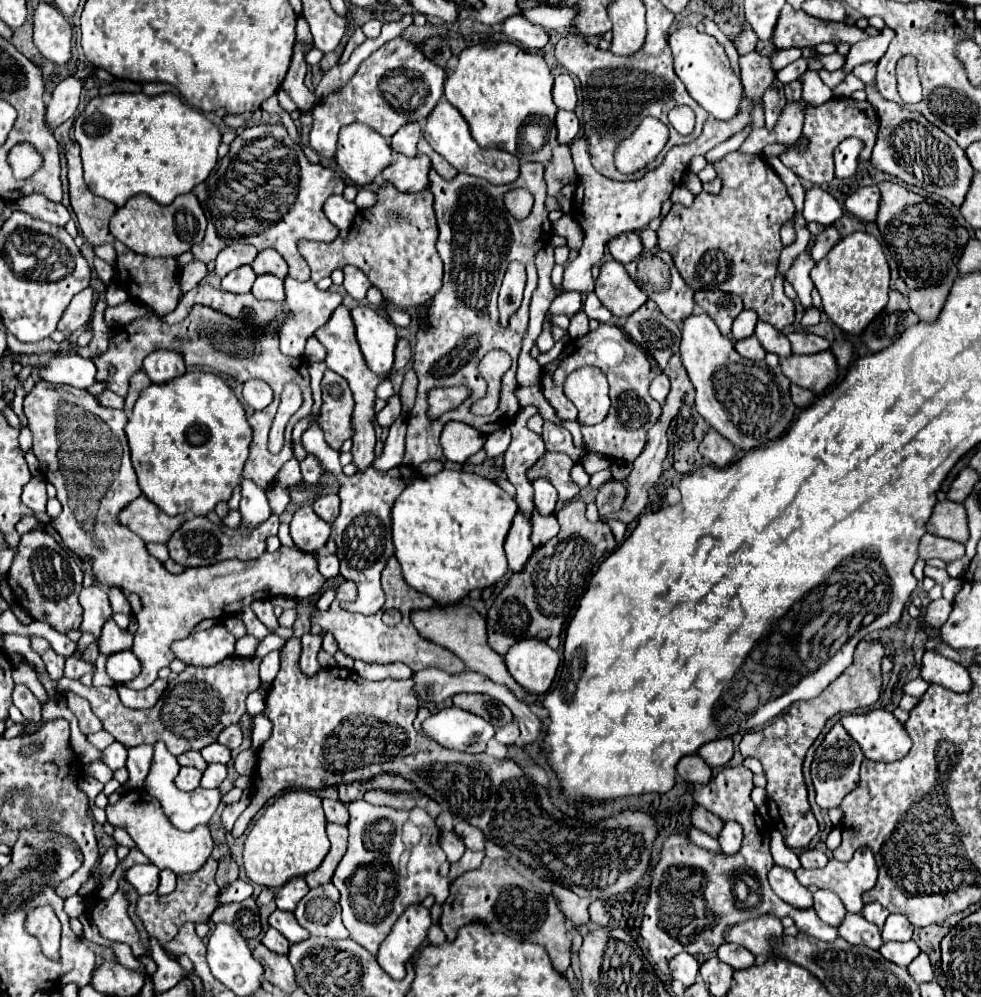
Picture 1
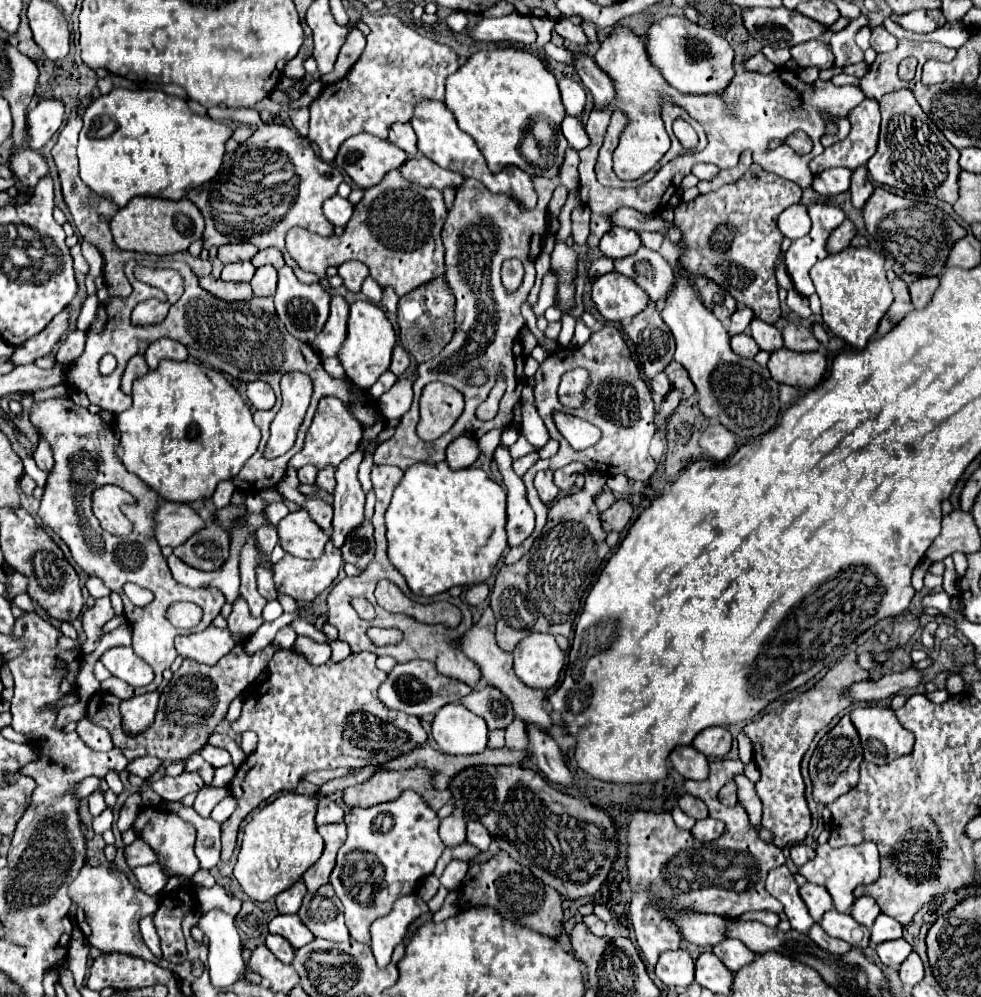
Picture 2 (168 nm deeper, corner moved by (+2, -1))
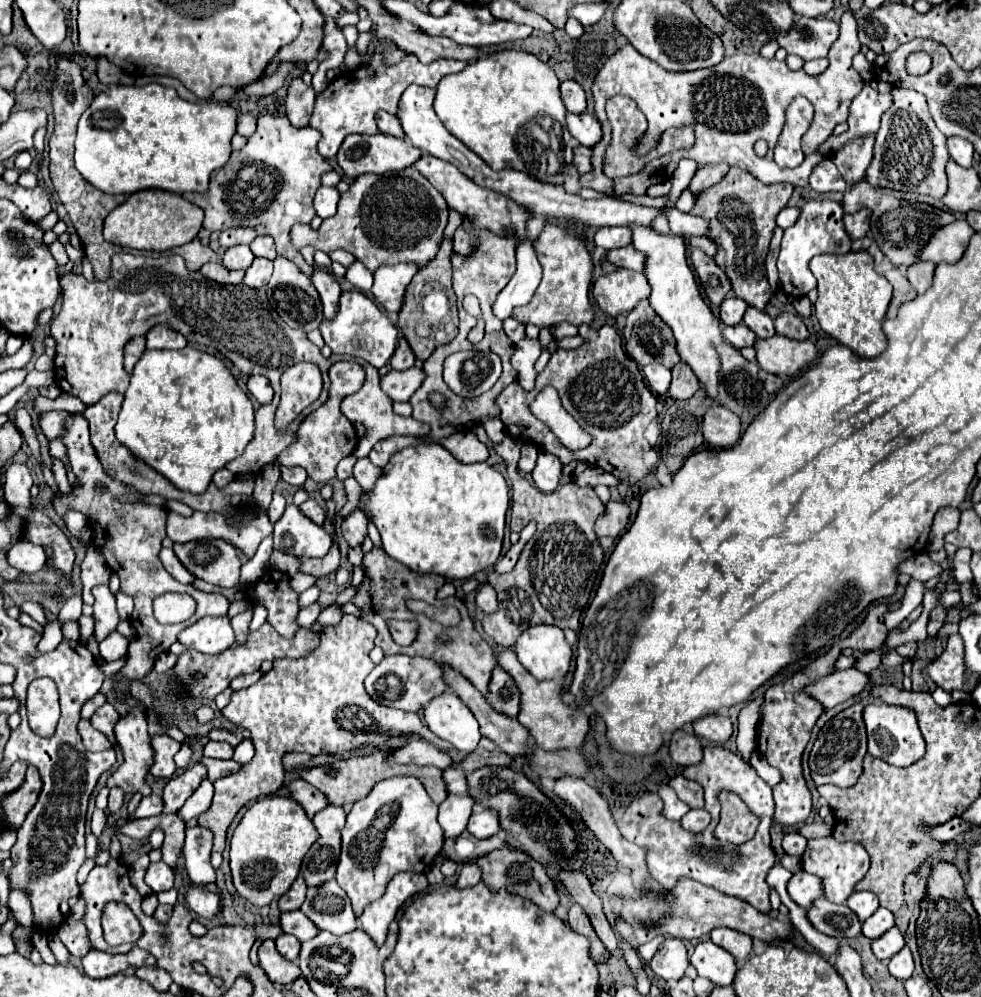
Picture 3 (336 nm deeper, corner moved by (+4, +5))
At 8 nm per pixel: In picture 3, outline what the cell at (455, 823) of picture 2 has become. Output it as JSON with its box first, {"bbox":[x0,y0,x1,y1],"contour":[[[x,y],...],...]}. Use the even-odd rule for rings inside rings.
{"bbox":[438,794,474,838],"contour":[[[448,794],[448,798],[440,804],[438,822],[444,830],[444,838],[458,838],[468,824],[468,818],[472,814],[474,800],[470,796],[456,796]]]}

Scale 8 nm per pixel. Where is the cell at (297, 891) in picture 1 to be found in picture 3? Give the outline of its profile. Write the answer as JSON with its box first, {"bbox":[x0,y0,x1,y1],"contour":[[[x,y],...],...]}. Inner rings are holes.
{"bbox":[278,876,306,912],"contour":[[[298,876],[298,878],[296,878],[296,882],[292,884],[292,888],[288,890],[288,894],[280,896],[278,906],[280,906],[280,910],[282,910],[282,912],[298,910],[298,908],[302,906],[304,898],[306,898],[306,882],[304,882],[304,878],[302,878],[302,876]]]}

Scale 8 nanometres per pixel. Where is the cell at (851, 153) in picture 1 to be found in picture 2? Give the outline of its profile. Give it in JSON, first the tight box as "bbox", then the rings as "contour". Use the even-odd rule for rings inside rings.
{"bbox":[812,168,852,196],"contour":[[[830,168],[822,172],[822,176],[816,176],[812,182],[812,188],[822,196],[836,196],[850,188],[852,170],[850,168]]]}

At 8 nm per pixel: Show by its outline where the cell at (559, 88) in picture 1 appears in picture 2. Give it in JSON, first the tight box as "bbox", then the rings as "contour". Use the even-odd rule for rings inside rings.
{"bbox":[558,78,586,116],"contour":[[[562,78],[558,82],[558,88],[562,94],[562,104],[566,108],[566,114],[568,116],[580,116],[580,112],[584,110],[584,102],[586,102],[584,88],[570,78]]]}

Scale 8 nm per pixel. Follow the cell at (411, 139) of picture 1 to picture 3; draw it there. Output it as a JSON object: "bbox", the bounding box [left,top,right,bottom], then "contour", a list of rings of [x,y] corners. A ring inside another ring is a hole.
{"bbox":[376,110,404,138],"contour":[[[380,110],[376,114],[376,124],[378,124],[378,130],[384,132],[384,134],[390,134],[390,136],[396,136],[396,138],[404,138],[404,132],[400,130],[400,122],[398,122],[396,116]]]}

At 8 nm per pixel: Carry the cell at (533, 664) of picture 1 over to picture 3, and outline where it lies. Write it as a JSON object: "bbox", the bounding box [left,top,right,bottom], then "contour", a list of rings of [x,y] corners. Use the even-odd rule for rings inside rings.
{"bbox":[514,626,572,680],"contour":[[[532,626],[514,646],[520,664],[538,680],[562,680],[570,670],[572,648],[558,626]]]}

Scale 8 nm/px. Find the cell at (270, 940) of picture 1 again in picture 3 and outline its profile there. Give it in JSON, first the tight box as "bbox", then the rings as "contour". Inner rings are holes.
{"bbox":[276,934,302,960],"contour":[[[282,934],[276,938],[276,948],[286,960],[296,960],[300,954],[300,946],[302,944],[298,942],[298,938],[292,938],[288,934]]]}

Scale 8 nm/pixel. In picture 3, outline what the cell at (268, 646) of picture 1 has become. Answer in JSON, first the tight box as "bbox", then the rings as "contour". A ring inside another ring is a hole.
{"bbox":[298,602,322,628],"contour":[[[314,602],[314,604],[308,606],[308,608],[302,608],[302,610],[300,610],[300,616],[298,616],[300,626],[310,628],[310,626],[314,624],[314,620],[318,618],[320,612],[322,612],[322,604],[320,604],[320,602]]]}

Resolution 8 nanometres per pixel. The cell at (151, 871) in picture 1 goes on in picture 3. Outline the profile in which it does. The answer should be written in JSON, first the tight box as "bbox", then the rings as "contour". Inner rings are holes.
{"bbox":[146,862,174,892],"contour":[[[156,862],[150,864],[146,870],[146,884],[154,890],[154,892],[166,892],[174,886],[174,872],[168,864],[164,862]]]}

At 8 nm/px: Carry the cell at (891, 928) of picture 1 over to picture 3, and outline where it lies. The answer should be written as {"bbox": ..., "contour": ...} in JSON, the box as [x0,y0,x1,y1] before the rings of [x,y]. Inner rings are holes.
{"bbox":[862,908,894,940],"contour":[[[878,908],[864,924],[862,924],[862,934],[870,940],[878,938],[884,934],[884,930],[890,930],[894,926],[894,914],[888,908]]]}

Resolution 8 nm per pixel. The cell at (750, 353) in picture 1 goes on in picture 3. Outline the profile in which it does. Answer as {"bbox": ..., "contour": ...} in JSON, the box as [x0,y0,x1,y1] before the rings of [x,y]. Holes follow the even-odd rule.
{"bbox":[722,322,756,350],"contour":[[[744,322],[736,324],[736,326],[724,326],[722,330],[722,336],[726,342],[730,342],[736,350],[744,348],[744,346],[754,346],[754,340],[756,340],[756,334],[744,326]]]}

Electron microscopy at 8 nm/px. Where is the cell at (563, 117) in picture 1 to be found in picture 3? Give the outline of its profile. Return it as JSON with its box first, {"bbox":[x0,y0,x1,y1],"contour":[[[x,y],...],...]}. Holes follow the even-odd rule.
{"bbox":[566,112,602,146],"contour":[[[582,112],[582,114],[568,114],[566,116],[570,134],[584,146],[594,146],[602,138],[602,126],[596,122],[596,116]]]}

